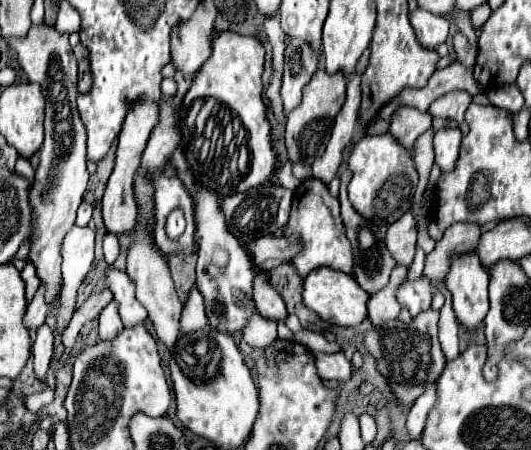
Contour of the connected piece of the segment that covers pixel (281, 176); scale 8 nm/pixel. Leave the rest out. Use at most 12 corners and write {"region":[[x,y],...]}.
{"region":[[291,164],[277,170],[275,182],[295,190],[299,180],[291,174]]}

